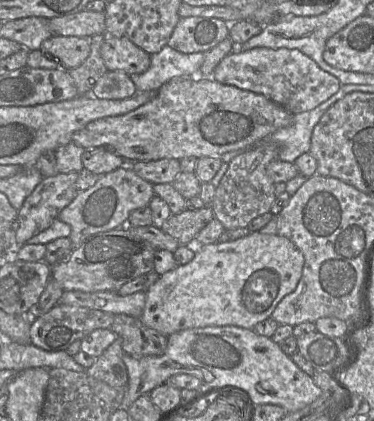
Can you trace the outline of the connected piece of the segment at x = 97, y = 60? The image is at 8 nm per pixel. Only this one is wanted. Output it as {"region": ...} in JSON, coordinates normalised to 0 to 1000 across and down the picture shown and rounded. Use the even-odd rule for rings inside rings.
{"region":[[[278,81],[251,83],[241,93],[241,128],[209,159],[182,166],[211,226],[241,226],[257,195],[289,169],[270,133]]]}

